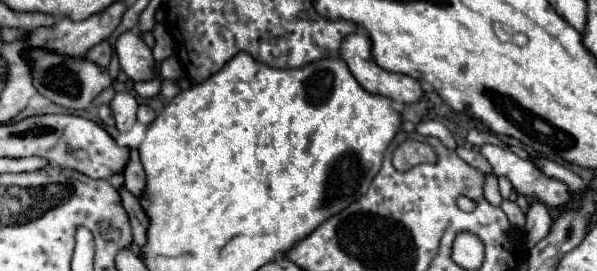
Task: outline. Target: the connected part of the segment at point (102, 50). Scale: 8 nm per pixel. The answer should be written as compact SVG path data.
M100 42L100 44L96 44L94 48L90 48L90 50L86 52L84 60L90 60L90 62L94 62L94 64L106 68L108 62L110 62L110 56L112 56L110 44L108 44L108 42Z

